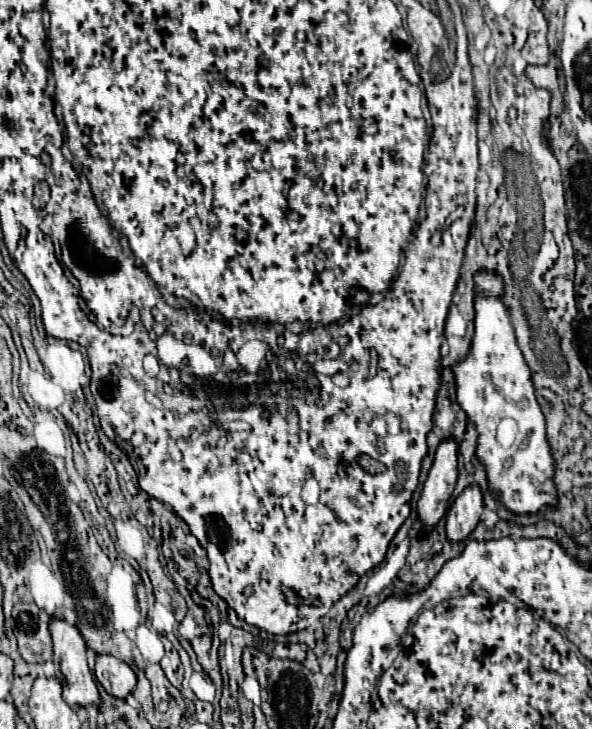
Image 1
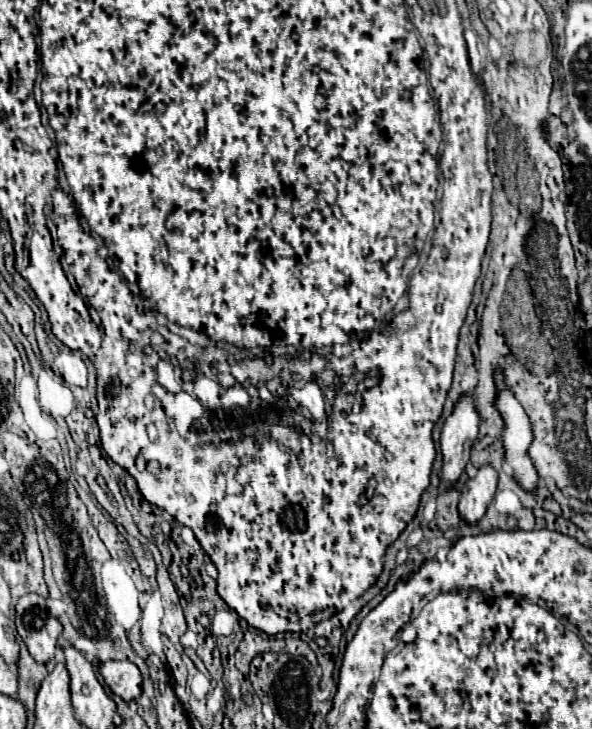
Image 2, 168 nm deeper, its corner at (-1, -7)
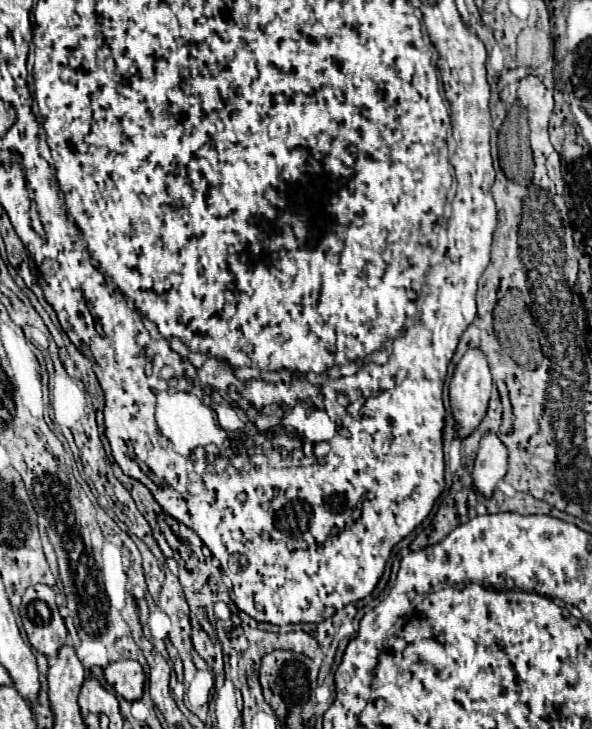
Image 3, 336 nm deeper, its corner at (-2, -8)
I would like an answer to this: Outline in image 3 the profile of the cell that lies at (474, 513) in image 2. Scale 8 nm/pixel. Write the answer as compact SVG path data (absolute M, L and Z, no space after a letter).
M485 432L479 442L479 452L475 458L473 480L475 488L483 496L491 496L497 488L497 482L507 472L507 446L495 436L495 432Z

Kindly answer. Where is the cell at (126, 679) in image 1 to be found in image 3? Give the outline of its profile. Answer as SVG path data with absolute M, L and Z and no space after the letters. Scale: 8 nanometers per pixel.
M135 660L111 662L105 668L105 680L125 700L129 700L129 702L141 700L145 674L143 674L143 668L141 668L139 662L135 662Z

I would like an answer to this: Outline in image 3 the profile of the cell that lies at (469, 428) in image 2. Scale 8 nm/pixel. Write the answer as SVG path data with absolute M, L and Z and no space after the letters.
M475 346L467 348L467 352L459 360L459 364L455 366L455 374L453 374L451 384L449 384L451 412L457 420L457 436L459 438L471 434L479 426L481 418L487 412L487 402L489 402L489 396L491 396L491 388L493 388L493 376L491 376L491 370L489 370L489 364L487 364L487 358L485 358L483 350L475 348Z

